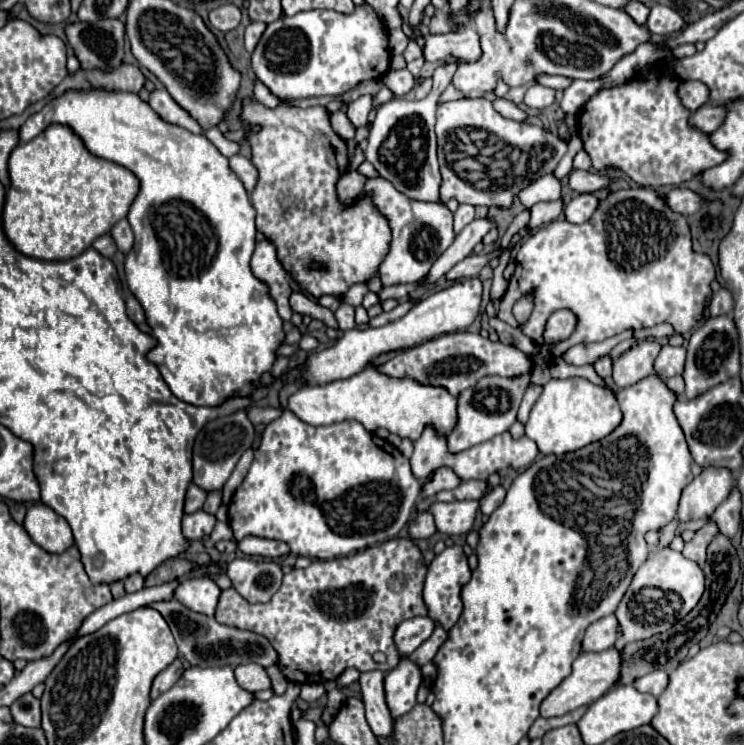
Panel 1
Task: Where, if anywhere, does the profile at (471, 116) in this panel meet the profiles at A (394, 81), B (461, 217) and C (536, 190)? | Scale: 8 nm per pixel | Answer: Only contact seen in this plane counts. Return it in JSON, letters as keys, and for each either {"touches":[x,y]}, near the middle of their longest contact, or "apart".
{"A":"apart","B":{"touches":[468,203]},"C":{"touches":[533,181]}}

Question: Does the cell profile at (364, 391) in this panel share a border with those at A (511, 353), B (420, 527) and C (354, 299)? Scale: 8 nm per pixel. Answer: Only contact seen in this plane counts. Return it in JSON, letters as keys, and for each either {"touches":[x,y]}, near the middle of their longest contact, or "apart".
{"A":{"touches":[417,382]},"B":"apart","C":"apart"}

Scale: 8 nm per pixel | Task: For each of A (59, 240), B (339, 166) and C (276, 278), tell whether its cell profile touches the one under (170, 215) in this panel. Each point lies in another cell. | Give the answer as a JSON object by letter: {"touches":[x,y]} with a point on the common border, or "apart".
{"A":{"touches":[93,154]},"B":{"touches":[255,212]},"C":{"touches":[264,284]}}

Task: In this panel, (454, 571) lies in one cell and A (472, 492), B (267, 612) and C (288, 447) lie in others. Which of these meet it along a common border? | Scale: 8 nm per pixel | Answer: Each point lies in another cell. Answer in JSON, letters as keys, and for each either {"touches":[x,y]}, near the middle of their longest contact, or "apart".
{"A":"apart","B":{"touches":[422,592]},"C":"apart"}

